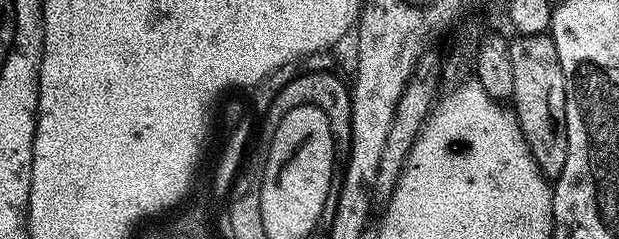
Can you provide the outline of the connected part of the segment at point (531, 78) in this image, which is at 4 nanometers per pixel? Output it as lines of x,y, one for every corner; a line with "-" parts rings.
517,34
508,44
510,49
510,65
514,69
514,89
511,106
514,108
516,120
520,122
522,133
530,145
530,153
540,166
543,175
555,181
562,173
562,165
566,165
566,77
562,77
562,65
558,61
558,49
554,45
551,34
521,35

